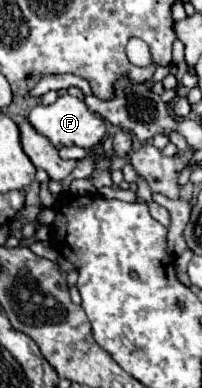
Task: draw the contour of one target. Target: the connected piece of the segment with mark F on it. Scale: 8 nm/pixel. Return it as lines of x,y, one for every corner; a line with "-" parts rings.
69,93
59,97
53,105
37,105
37,107
33,107
27,119
33,125
33,129
37,133
41,133
43,137
47,137
57,149
77,145
77,147
83,147
83,149
89,151
93,145
101,143
105,139
105,133
107,133
105,121
95,117
87,109
87,105
83,101
79,101
77,97
71,97

